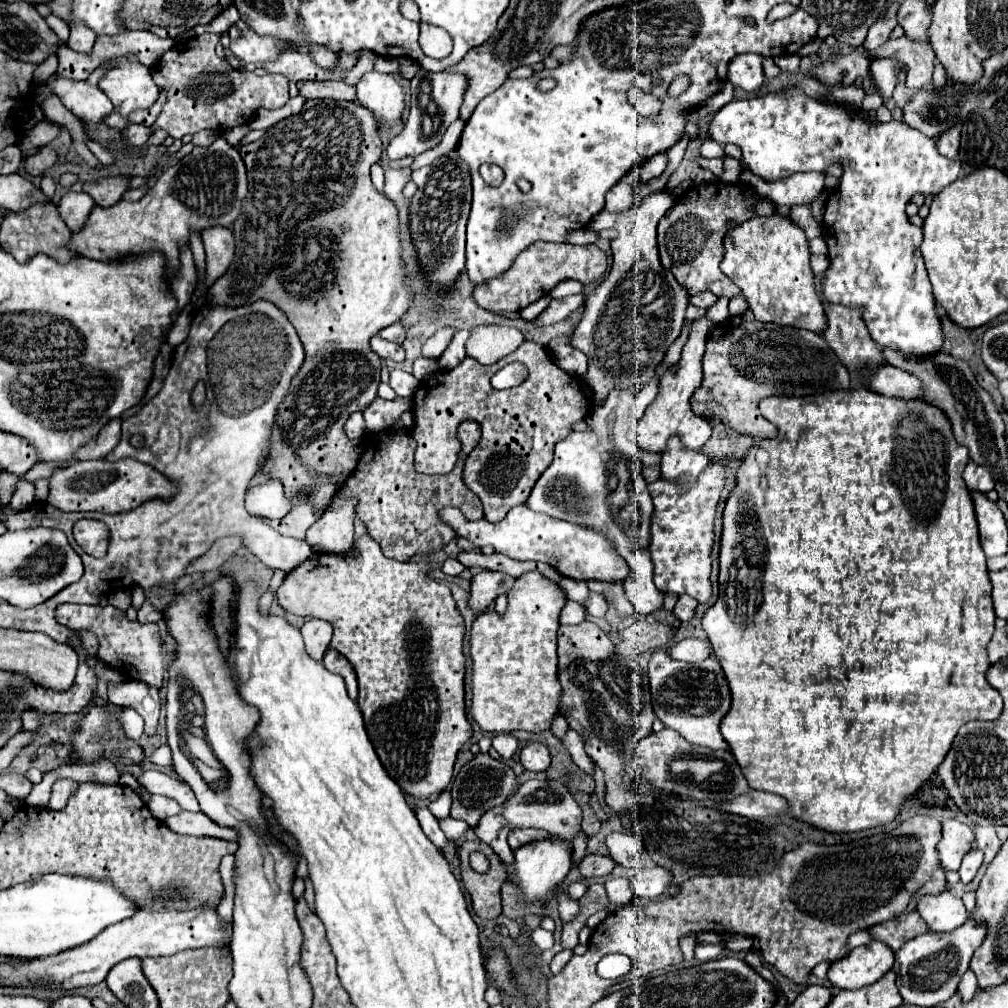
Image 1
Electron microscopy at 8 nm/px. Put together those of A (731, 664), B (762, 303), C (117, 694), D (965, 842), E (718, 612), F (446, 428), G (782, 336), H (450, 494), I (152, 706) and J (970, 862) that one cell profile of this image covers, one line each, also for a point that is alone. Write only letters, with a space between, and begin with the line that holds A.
A E
B
C I
D
F
G
H
J

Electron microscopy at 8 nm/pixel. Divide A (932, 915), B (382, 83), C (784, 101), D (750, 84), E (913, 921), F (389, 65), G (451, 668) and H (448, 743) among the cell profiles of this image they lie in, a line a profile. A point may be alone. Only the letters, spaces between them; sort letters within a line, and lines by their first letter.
A
B
C
D
E
F
G H

